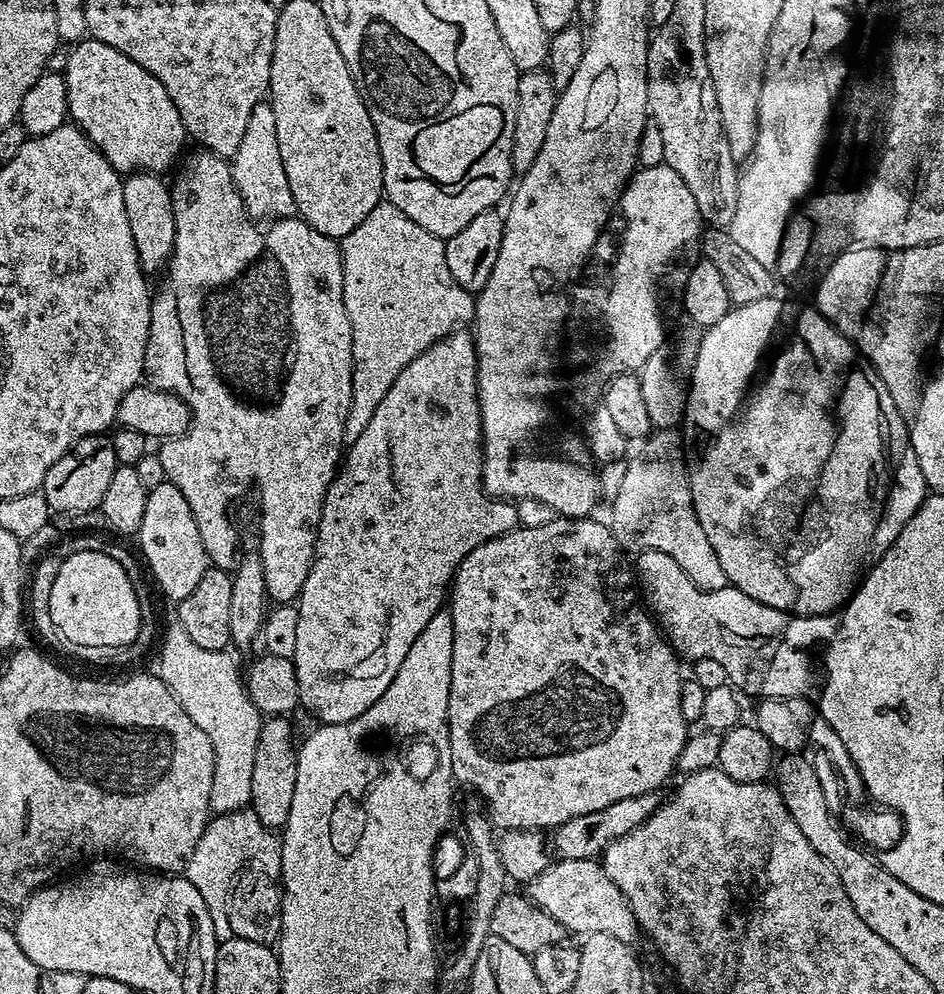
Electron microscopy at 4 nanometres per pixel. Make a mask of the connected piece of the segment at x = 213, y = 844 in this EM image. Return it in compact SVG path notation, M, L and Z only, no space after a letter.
M246 807L236 812L221 813L213 817L202 838L194 846L194 854L190 854L186 865L186 878L202 894L202 902L206 902L206 910L210 910L210 922L214 922L214 934L217 941L231 940L233 937L228 921L228 896L236 877L245 871L244 864L255 866L269 876L279 877L282 870L282 839L273 829L262 826L252 808Z

